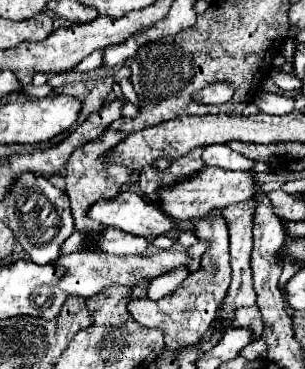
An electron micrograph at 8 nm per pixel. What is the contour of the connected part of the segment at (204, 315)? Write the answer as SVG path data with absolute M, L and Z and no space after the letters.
M213 210L209 218L201 222L193 222L195 234L201 242L207 242L207 250L201 260L201 268L185 278L185 282L179 284L179 288L161 298L161 300L149 300L137 298L129 302L129 312L137 322L141 322L147 328L161 328L165 332L165 344L169 350L177 350L177 346L193 344L201 338L201 334L211 326L211 322L217 318L219 306L227 294L229 282L231 282L231 262L229 262L229 234L227 224L221 218L219 210Z

